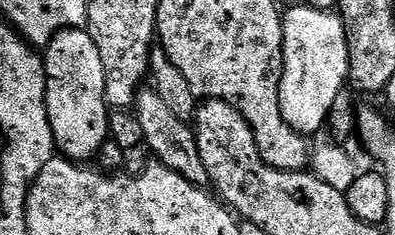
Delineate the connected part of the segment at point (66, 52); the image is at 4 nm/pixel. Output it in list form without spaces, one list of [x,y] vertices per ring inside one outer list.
[[[88,28],[64,29],[54,35],[44,46],[43,58],[46,71],[46,109],[54,133],[56,152],[78,163],[89,163],[98,156],[100,148],[109,140],[109,115],[111,106],[105,99],[105,72],[99,47],[91,39]]]

